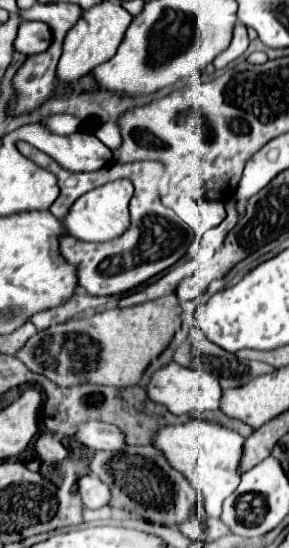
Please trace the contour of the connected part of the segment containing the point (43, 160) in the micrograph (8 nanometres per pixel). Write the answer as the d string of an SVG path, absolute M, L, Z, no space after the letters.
M18 142L16 144L20 154L30 158L34 164L50 170L58 178L60 196L50 206L50 212L58 218L64 218L66 212L72 208L72 204L86 192L104 186L108 182L114 182L116 178L128 178L134 184L134 196L130 200L130 228L116 240L96 244L96 242L80 242L72 236L60 238L60 250L66 254L66 260L72 262L78 268L78 286L82 286L84 292L90 296L114 296L124 294L138 284L146 282L148 278L164 272L172 264L176 264L182 256L186 256L190 244L196 240L194 230L182 222L170 208L162 206L158 198L158 182L164 174L164 164L154 160L142 160L134 164L106 164L104 168L96 172L70 172L62 168L56 160L52 160L48 154L40 152L38 148Z

